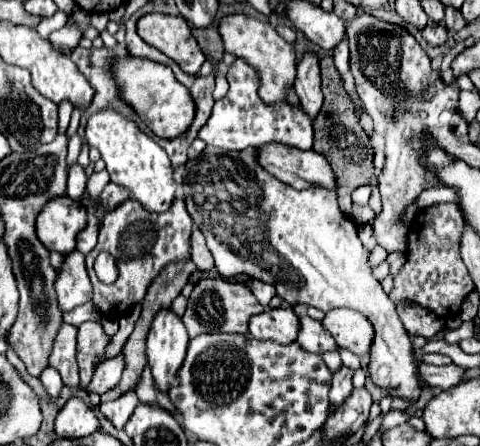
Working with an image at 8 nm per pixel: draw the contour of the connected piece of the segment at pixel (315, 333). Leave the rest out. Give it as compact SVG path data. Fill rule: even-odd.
M307 315L301 317L301 329L299 329L297 341L305 349L309 349L311 353L317 353L317 355L323 355L329 351L339 353L339 345L335 343L335 339L331 339L331 335L327 335L327 331L323 331L319 321L313 321Z

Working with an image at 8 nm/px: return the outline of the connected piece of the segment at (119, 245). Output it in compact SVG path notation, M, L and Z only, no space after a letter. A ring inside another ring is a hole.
M127 199L115 209L105 213L103 227L99 231L99 243L95 249L87 255L87 271L93 283L93 305L97 311L101 311L105 317L119 317L123 311L127 311L131 305L137 305L143 301L151 281L169 265L175 261L187 261L191 251L191 217L185 209L183 199L175 199L171 205L171 211L165 211L163 215L151 215L149 211L143 211L143 207L135 199ZM107 251L115 257L119 277L115 283L101 283L95 275L93 261L95 257Z

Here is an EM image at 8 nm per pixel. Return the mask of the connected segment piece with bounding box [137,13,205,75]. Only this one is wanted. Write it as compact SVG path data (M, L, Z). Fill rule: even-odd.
M147 13L137 21L137 33L145 43L171 57L185 73L195 75L205 61L191 27L183 17Z

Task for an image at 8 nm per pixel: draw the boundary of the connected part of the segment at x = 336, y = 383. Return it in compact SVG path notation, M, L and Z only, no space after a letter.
M347 367L339 369L337 373L333 373L333 387L331 387L329 399L331 399L331 403L333 403L335 409L343 407L343 403L347 401L347 397L351 397L351 393L353 393L351 377L353 377L353 373Z

